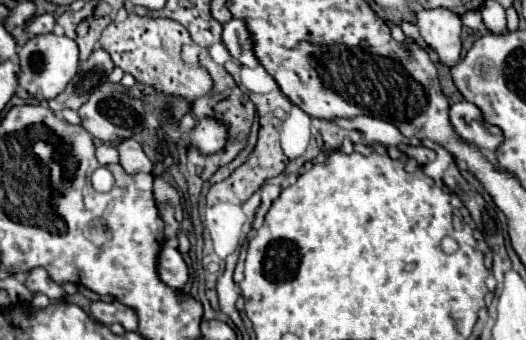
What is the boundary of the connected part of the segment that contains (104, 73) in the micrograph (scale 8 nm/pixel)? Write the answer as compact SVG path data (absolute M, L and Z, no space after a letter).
M97 48L93 50L93 54L87 58L87 62L81 66L79 74L67 84L67 88L63 90L63 94L59 94L57 98L53 98L49 102L53 112L61 112L63 108L71 108L71 110L79 110L91 96L91 92L101 86L103 82L107 82L109 74L113 72L115 64L109 56L107 50Z

